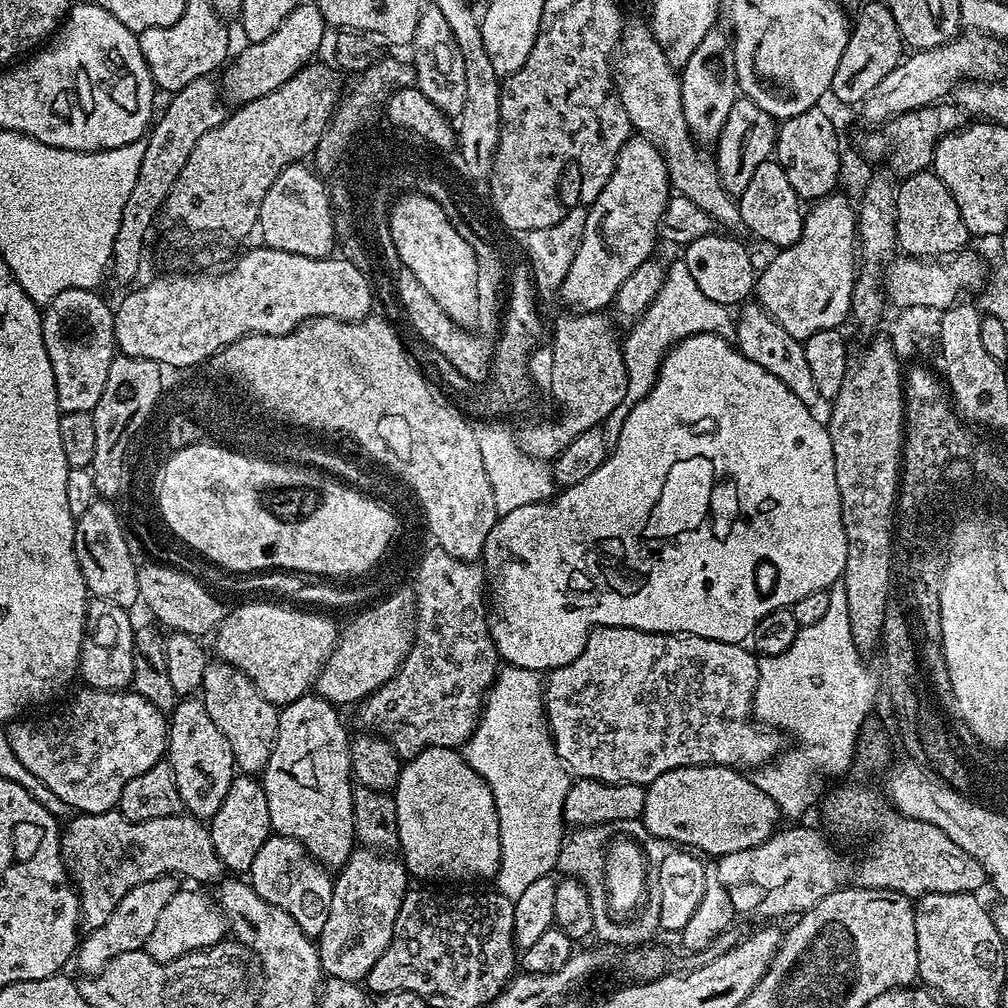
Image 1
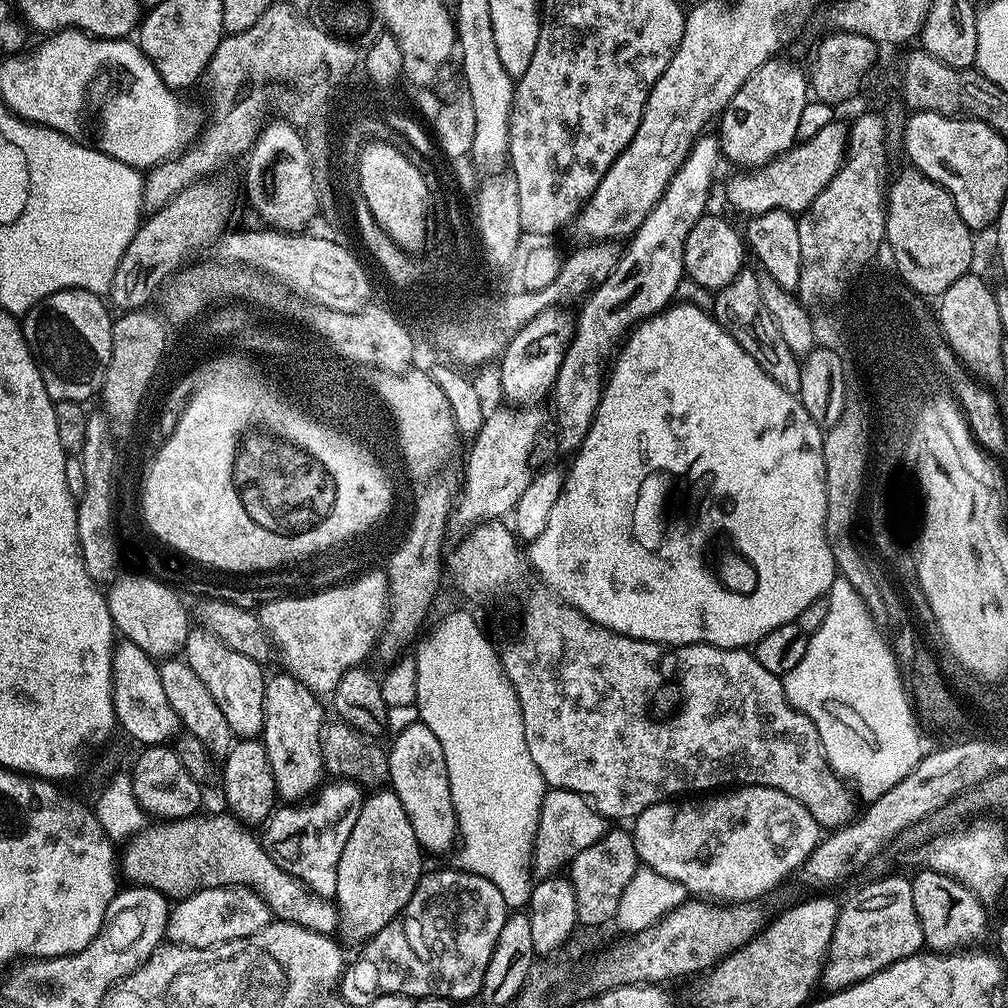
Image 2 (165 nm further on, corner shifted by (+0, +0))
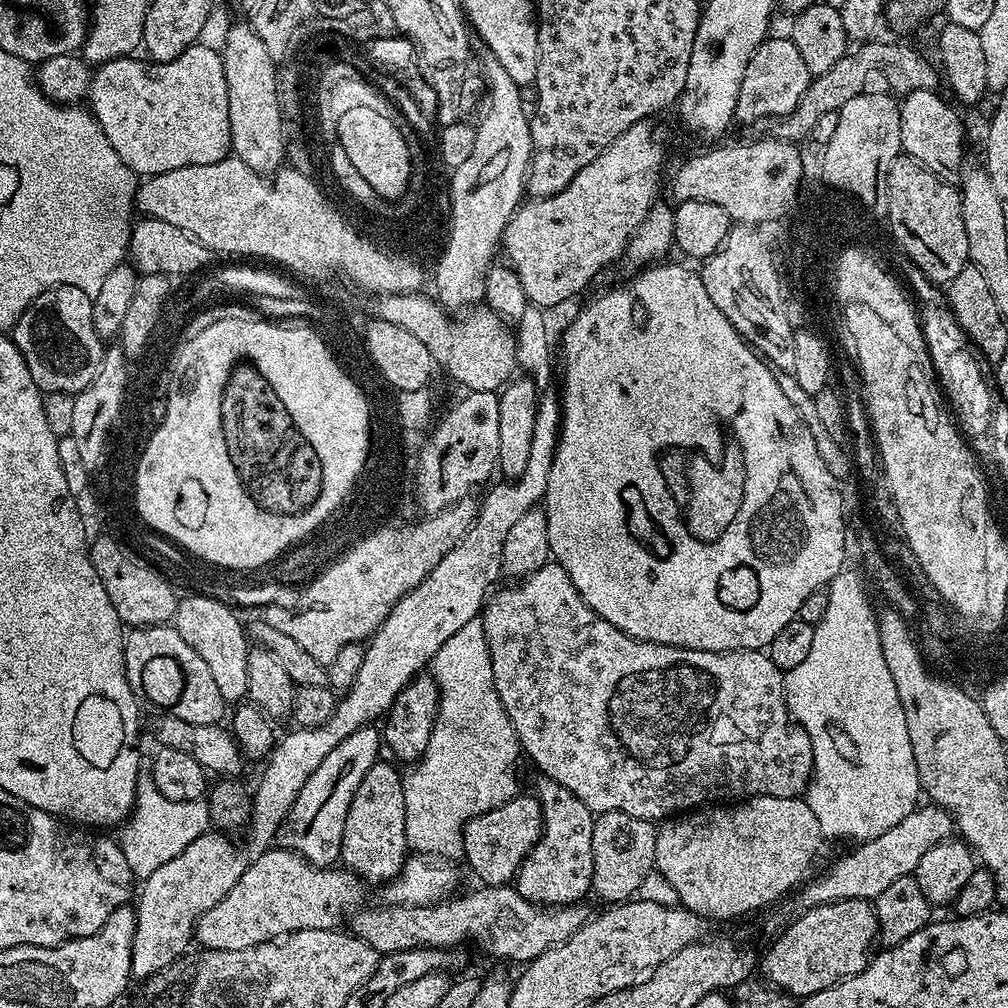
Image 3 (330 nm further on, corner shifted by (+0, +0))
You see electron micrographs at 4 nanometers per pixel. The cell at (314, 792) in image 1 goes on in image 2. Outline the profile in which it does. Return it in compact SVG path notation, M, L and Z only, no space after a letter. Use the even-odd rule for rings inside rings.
M279 674L269 675L264 685L264 731L262 743L270 758L270 770L274 770L276 794L284 802L300 802L311 797L321 787L325 779L324 759L320 749L320 734L324 731L326 717L324 708L320 705L321 697L311 692L305 684L298 682L292 676Z

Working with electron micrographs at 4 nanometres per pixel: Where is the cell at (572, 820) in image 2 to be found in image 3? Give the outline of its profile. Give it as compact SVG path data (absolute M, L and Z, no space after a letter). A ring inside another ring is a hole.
M517 794L502 806L476 816L464 826L463 859L468 859L474 875L484 886L508 886L516 879L530 850L540 840L544 829L544 811L535 795Z

